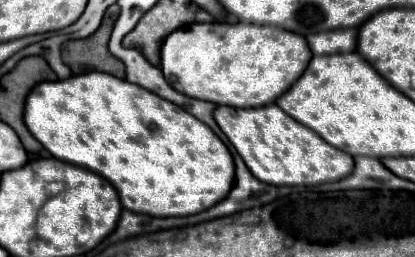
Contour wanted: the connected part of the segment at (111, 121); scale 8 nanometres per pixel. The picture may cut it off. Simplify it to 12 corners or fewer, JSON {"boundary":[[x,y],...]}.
{"boundary":[[88,71],[38,83],[24,123],[128,211],[196,215],[234,159],[208,125]]}

